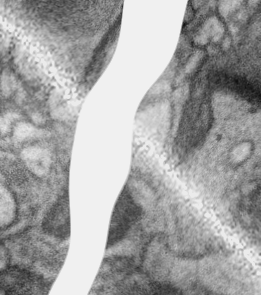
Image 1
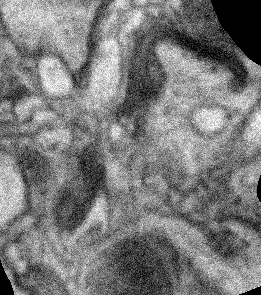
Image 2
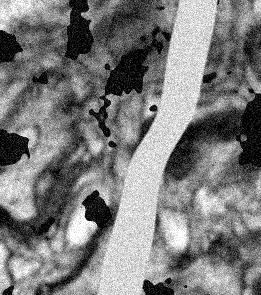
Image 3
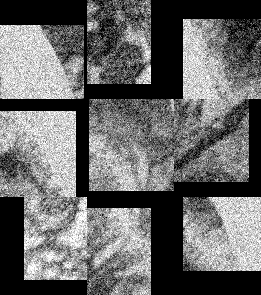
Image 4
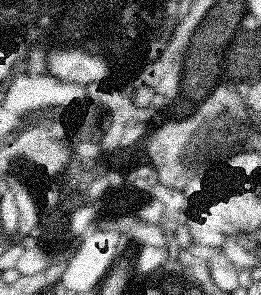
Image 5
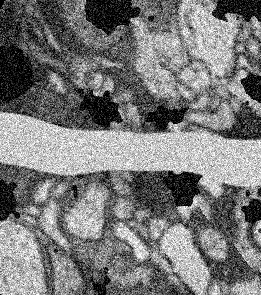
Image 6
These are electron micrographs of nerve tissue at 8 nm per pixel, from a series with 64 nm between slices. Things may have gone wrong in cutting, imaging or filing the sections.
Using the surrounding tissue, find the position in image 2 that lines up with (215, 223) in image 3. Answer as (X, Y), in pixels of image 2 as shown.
(45, 117)

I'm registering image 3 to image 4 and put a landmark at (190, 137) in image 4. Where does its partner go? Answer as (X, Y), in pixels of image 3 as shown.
(66, 264)

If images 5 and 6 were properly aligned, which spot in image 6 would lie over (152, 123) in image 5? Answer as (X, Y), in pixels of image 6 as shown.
(126, 81)

